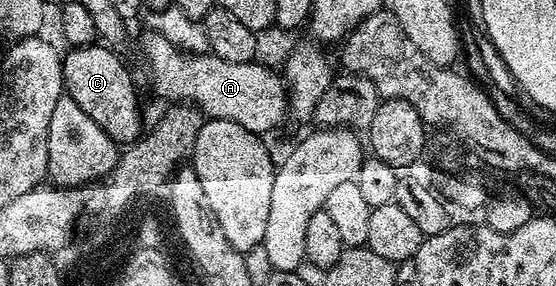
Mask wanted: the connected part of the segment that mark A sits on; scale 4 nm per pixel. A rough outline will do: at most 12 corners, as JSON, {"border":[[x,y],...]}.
{"border":[[149,32],[168,103],[268,135],[289,116],[283,76],[256,61],[184,52]]}

